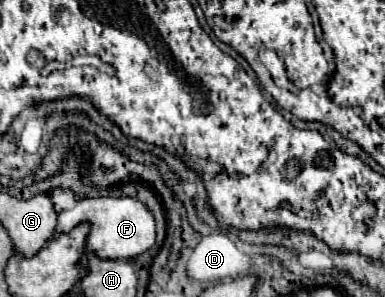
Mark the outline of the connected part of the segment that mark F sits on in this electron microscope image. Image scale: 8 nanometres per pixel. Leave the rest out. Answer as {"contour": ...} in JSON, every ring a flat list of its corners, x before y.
{"contour":[[130,196,78,200,74,208,58,214,56,232,68,232,82,222,90,224,90,232,86,238,86,250,100,254,100,258,126,258,126,260,130,260,136,254,150,250,156,242,156,224,154,224,152,212,142,202,138,202,136,198,130,198]]}

